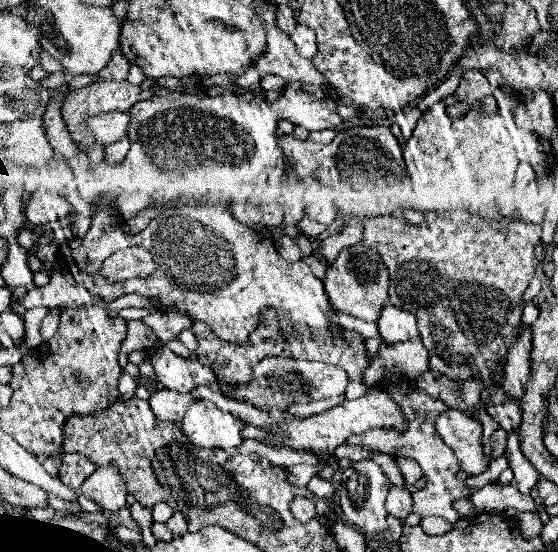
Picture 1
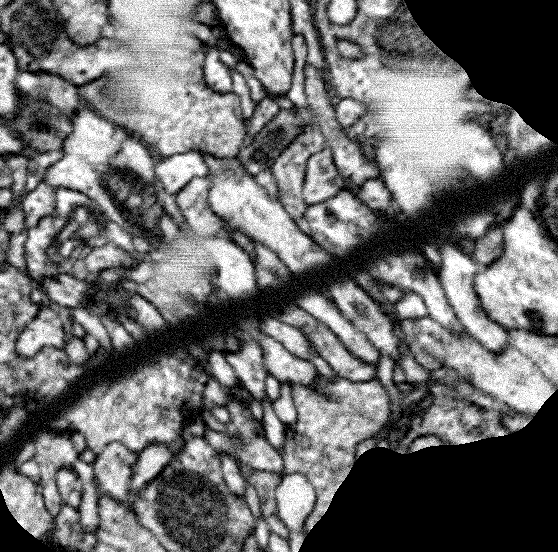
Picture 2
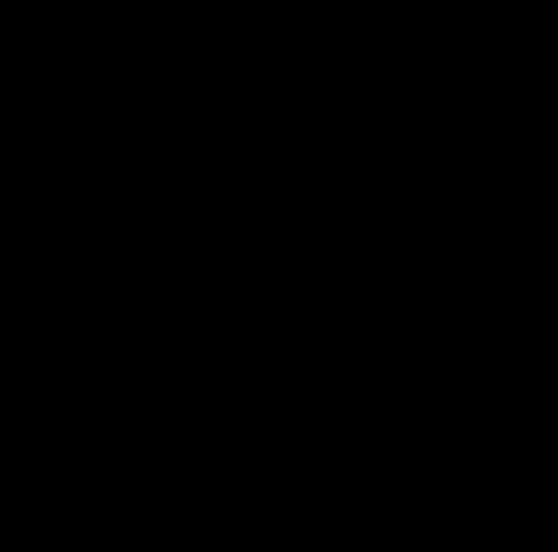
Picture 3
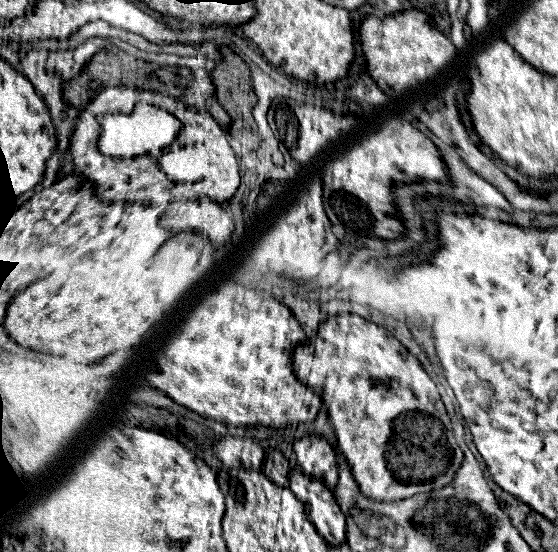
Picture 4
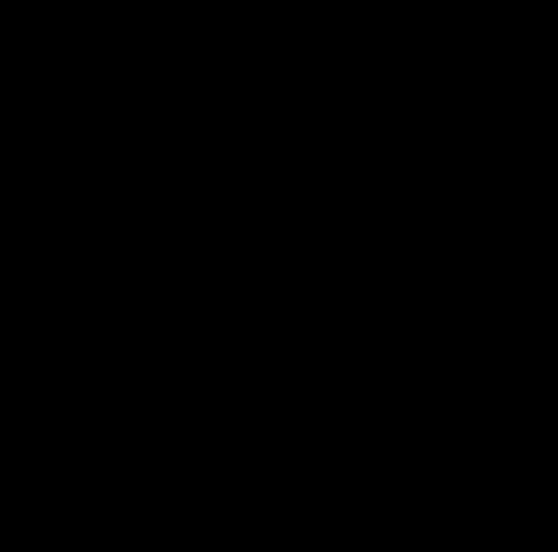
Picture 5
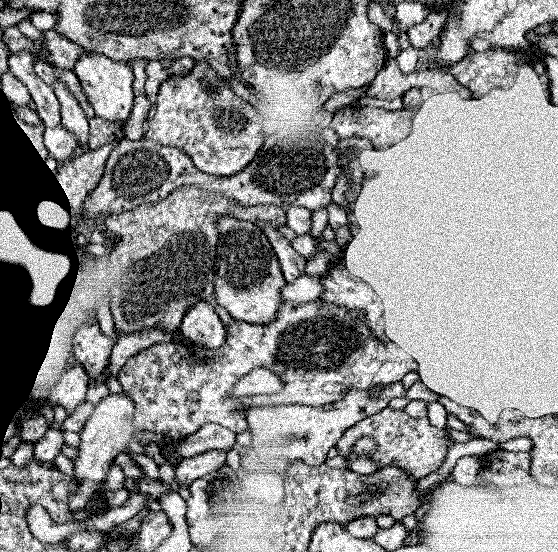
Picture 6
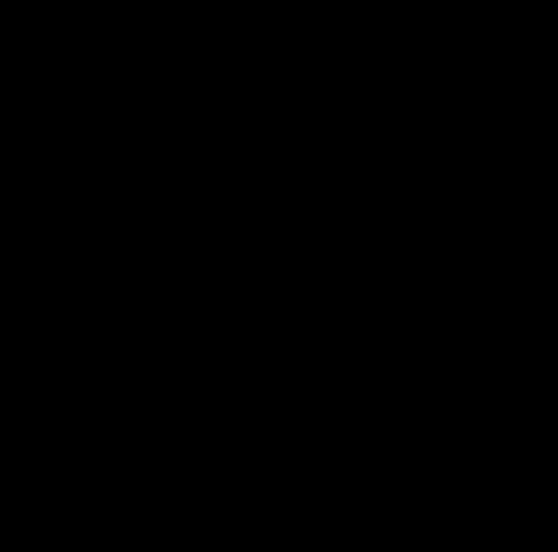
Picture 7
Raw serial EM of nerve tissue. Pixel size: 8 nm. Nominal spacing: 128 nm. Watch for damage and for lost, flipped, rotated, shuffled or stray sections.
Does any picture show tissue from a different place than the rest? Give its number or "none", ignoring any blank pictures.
4

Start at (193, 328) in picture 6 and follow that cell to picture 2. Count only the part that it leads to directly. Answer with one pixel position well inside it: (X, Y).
(173, 173)

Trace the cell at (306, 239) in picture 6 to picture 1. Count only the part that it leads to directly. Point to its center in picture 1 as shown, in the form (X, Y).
(311, 229)

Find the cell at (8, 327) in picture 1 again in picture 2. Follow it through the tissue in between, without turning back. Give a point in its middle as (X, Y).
(248, 367)

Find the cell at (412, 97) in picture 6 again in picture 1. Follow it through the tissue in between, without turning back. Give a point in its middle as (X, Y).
(272, 83)

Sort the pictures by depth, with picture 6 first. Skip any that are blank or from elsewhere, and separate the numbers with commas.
6, 1, 2

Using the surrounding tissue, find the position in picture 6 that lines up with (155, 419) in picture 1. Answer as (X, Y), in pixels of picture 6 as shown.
(422, 445)

